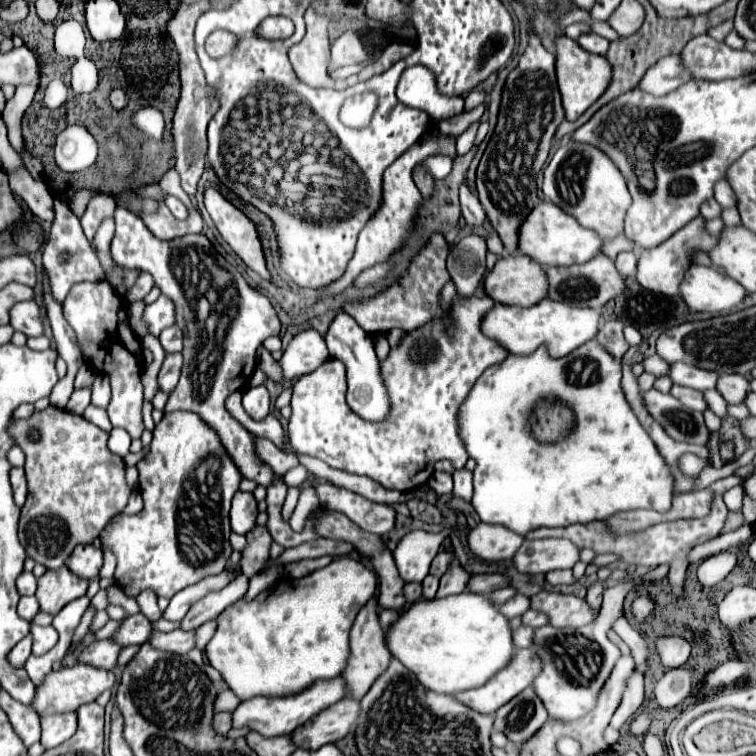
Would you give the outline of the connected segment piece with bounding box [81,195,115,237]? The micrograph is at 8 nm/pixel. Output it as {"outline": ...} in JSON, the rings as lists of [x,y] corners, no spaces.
{"outline":[[[97,195],[95,199],[91,199],[89,207],[87,207],[87,215],[81,217],[81,225],[83,225],[85,235],[93,237],[95,231],[97,231],[97,227],[101,225],[101,221],[105,217],[113,217],[114,211],[115,201],[113,201],[111,195],[109,195],[109,199],[105,195]]]}

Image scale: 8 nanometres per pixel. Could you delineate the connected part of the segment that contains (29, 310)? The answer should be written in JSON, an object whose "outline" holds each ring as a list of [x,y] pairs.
{"outline":[[[21,301],[11,307],[11,325],[15,331],[25,333],[27,337],[41,337],[43,335],[43,319],[39,305],[35,301]]]}

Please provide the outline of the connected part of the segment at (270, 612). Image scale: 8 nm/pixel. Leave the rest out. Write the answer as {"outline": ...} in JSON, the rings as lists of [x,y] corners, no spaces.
{"outline":[[[339,557],[327,567],[317,569],[307,577],[277,581],[251,603],[239,599],[217,617],[219,627],[205,647],[207,659],[221,673],[223,681],[241,701],[257,695],[281,697],[299,693],[303,691],[303,687],[309,687],[315,679],[331,679],[341,675],[351,655],[349,631],[359,609],[371,599],[375,589],[375,573],[367,569],[359,559],[349,557]]]}

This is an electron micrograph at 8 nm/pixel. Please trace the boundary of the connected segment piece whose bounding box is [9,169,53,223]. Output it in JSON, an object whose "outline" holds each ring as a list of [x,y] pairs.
{"outline":[[[19,169],[11,175],[9,185],[11,191],[19,195],[41,221],[53,221],[53,197],[49,195],[43,181],[33,181],[25,169]]]}

